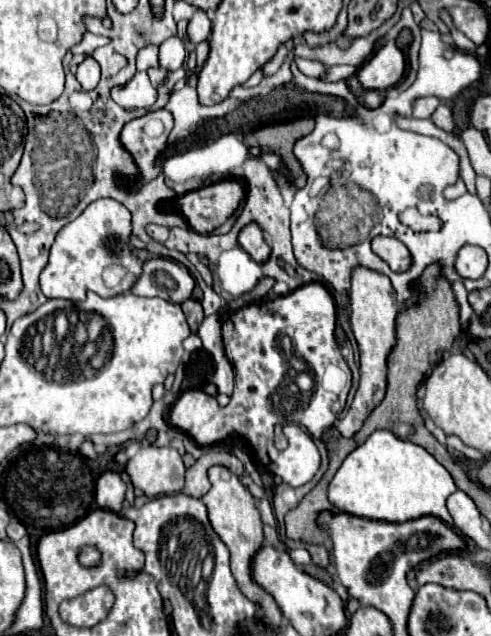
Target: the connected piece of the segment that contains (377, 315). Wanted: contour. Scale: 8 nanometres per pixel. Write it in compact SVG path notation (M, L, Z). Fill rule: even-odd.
M354 267L352 269L352 285L350 285L350 325L354 331L354 337L360 347L360 385L354 395L354 403L344 419L338 421L338 431L344 437L352 437L364 423L364 419L370 415L370 411L384 399L386 393L386 357L390 349L396 343L396 329L394 319L398 315L398 303L394 289L382 273L376 273L368 267Z

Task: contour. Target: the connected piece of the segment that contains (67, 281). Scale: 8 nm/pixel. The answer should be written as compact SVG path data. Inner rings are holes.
M98 199L90 203L74 221L66 223L58 231L50 247L48 263L40 273L42 293L48 299L68 299L68 301L84 301L86 291L94 291L100 297L116 297L128 293L142 275L142 261L132 253L134 247L130 243L130 237L132 237L132 223L130 223L130 213L124 205L112 199Z

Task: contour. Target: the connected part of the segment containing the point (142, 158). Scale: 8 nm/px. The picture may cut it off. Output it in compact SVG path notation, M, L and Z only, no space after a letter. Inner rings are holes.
M158 109L146 113L144 117L132 119L122 127L120 145L132 155L138 169L156 167L158 159L162 159L172 123L172 115Z

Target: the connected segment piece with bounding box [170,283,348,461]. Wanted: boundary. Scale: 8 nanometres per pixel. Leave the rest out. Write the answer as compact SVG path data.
M320 283L302 285L266 303L240 307L222 321L224 351L236 375L230 403L220 407L212 395L202 390L186 390L170 411L170 423L186 431L200 445L240 435L250 443L258 461L262 461L262 453L276 451L272 443L276 423L296 423L306 427L312 437L322 437L342 413L348 395L348 389L336 395L320 385L328 365L344 365L334 327L336 305L330 289Z

